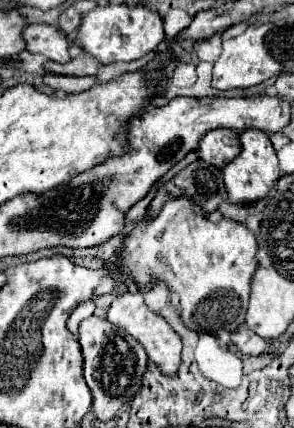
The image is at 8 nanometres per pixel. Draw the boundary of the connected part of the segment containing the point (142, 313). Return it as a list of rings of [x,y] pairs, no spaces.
[[[140,290],[136,292],[124,292],[120,296],[114,298],[110,310],[108,310],[108,320],[118,326],[124,328],[128,334],[132,334],[144,348],[148,358],[160,366],[160,370],[164,370],[164,374],[174,374],[178,370],[180,364],[180,350],[182,350],[182,340],[180,336],[170,328],[170,324],[156,312],[152,312],[148,308],[148,304],[144,302],[144,294]]]

